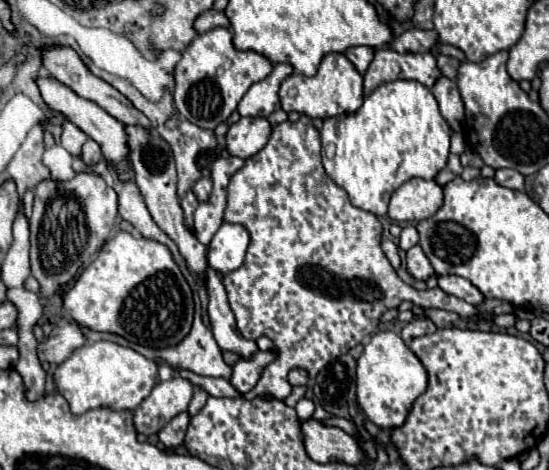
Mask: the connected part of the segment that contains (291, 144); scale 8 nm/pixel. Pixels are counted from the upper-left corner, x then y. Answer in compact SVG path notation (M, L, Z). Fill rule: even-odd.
M301 115L299 121L295 121L295 123L283 121L283 123L275 125L275 127L271 129L271 135L269 135L267 145L265 145L259 153L255 153L253 157L249 157L249 159L245 161L243 169L239 169L239 171L231 177L231 183L229 183L229 187L227 187L227 207L225 207L225 213L223 213L223 221L233 221L233 223L243 225L243 227L249 231L249 237L251 237L249 247L247 247L245 263L243 263L237 271L231 271L231 273L227 273L227 277L223 277L223 285L225 285L227 297L229 297L229 305L231 305L233 313L235 313L237 327L239 327L239 331L241 331L243 337L257 341L259 337L265 335L265 337L269 337L269 339L277 345L277 349L279 349L279 357L277 357L271 365L267 365L267 367L263 369L259 383L257 383L255 389L253 389L249 395L245 395L245 397L255 397L255 395L269 393L269 395L273 395L275 399L284 401L292 392L292 386L287 383L287 373L289 373L291 369L295 369L295 367L307 369L307 371L309 371L309 377L315 379L315 373L319 373L319 369L323 369L323 365L327 365L327 363L333 361L335 357L347 353L349 349L353 349L353 347L355 347L357 343L361 343L363 339L369 339L369 337L377 331L379 317L381 317L387 309L397 307L401 301L411 301L413 305L419 305L419 307L445 309L445 311L457 313L461 319L491 321L491 323L495 323L497 327L505 327L505 329L507 329L507 327L513 327L515 321L517 321L517 317L515 317L513 313L501 313L501 315L481 313L475 305L469 305L469 303L463 301L463 299L457 299L457 297L453 297L453 295L447 295L447 293L441 291L439 287L435 287L435 289L425 289L425 291L417 291L417 289L405 285L405 283L397 277L397 273L395 273L395 269L391 267L391 263L387 261L385 253L381 251L381 223L379 223L379 219L377 219L373 213L369 213L369 211L363 211L363 209L359 209L359 207L353 207L353 205L349 203L349 199L347 199L347 193L345 193L341 187L337 187L337 185L327 177L327 173L325 173L325 169L323 169L323 163L321 163L321 135L319 135L319 131L315 129L311 117L307 117L307 115Z

